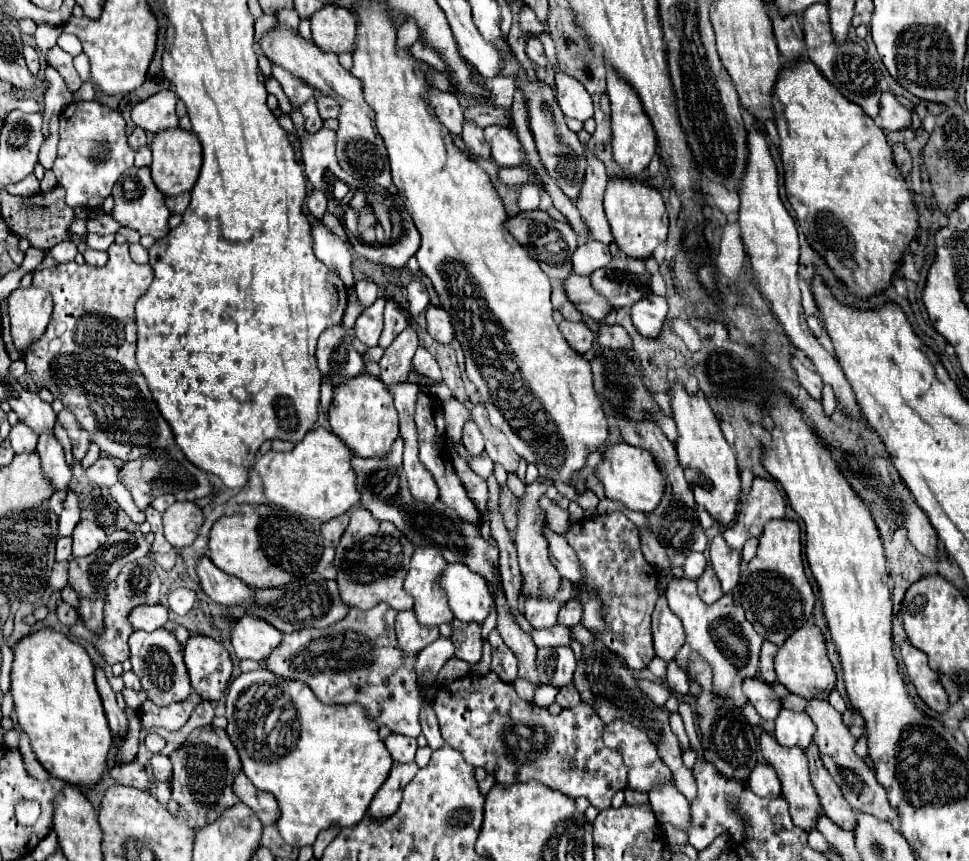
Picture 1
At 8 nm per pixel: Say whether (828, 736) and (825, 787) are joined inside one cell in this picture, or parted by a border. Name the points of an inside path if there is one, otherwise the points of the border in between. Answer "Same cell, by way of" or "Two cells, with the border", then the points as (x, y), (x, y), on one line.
Two cells, with the border (812, 743), (818, 746), (821, 762), (828, 770), (831, 778), (836, 782), (836, 785), (842, 790), (844, 799), (857, 812)

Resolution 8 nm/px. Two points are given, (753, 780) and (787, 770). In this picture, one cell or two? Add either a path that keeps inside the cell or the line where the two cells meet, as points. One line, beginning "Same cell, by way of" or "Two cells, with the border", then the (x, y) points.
Two cells, with the border (764, 763), (767, 764), (767, 766), (772, 766), (773, 770), (776, 771), (776, 773), (778, 774), (782, 786), (782, 796)

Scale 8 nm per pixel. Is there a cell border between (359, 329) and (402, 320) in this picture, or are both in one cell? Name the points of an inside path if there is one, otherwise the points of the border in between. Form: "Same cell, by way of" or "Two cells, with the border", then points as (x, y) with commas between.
Two cells, with the border (379, 345), (379, 340), (383, 331), (383, 314), (385, 311), (387, 300)

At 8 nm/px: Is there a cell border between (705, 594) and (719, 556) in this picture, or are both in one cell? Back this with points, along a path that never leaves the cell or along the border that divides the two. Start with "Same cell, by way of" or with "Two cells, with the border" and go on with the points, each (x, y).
Two cells, with the border (709, 564), (711, 564), (713, 570), (716, 572), (717, 578), (720, 580), (721, 583), (721, 590), (725, 594)

